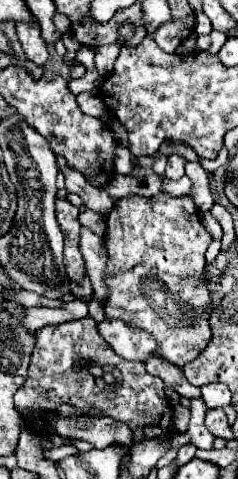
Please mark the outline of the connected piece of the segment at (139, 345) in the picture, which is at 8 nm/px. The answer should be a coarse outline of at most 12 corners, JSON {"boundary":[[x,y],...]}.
{"boundary":[[104,318],[98,332],[126,360],[158,354],[150,332]]}

